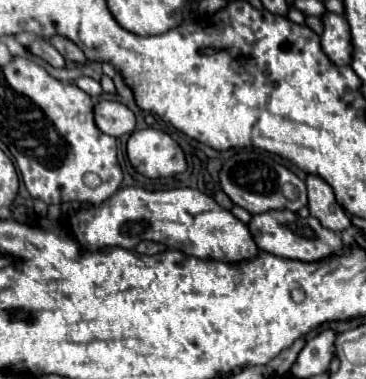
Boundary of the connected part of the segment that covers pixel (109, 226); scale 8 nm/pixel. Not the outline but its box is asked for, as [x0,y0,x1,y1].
[71,186,259,262]

